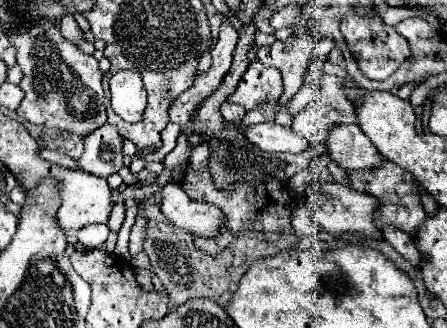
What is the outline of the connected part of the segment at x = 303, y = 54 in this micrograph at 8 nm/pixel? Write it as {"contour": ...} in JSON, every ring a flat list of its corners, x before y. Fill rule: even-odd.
{"contour":[[319,23,305,25,303,29,297,29,289,39,275,41,269,47,261,47,257,51,257,59,263,65,277,67,283,77,283,95,281,95,281,107,277,111,275,121,283,127,291,127,293,117,287,113,287,101,299,91,303,83,303,73,313,59,315,49,315,31]]}

